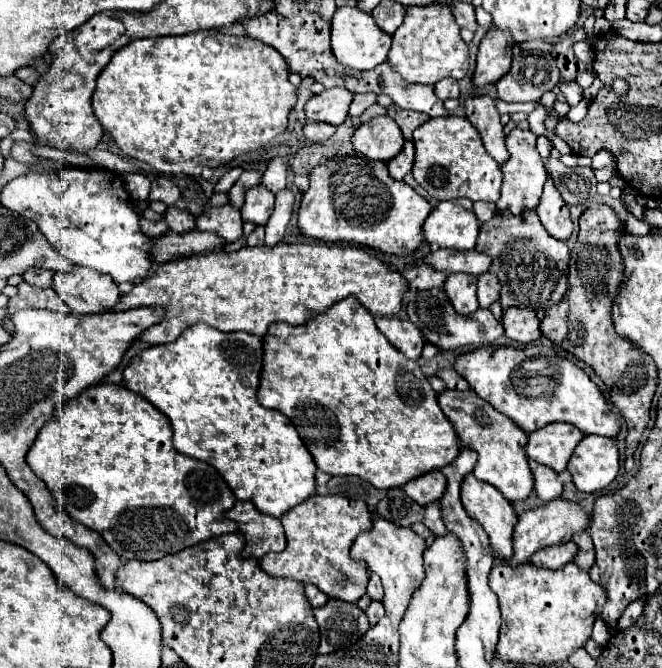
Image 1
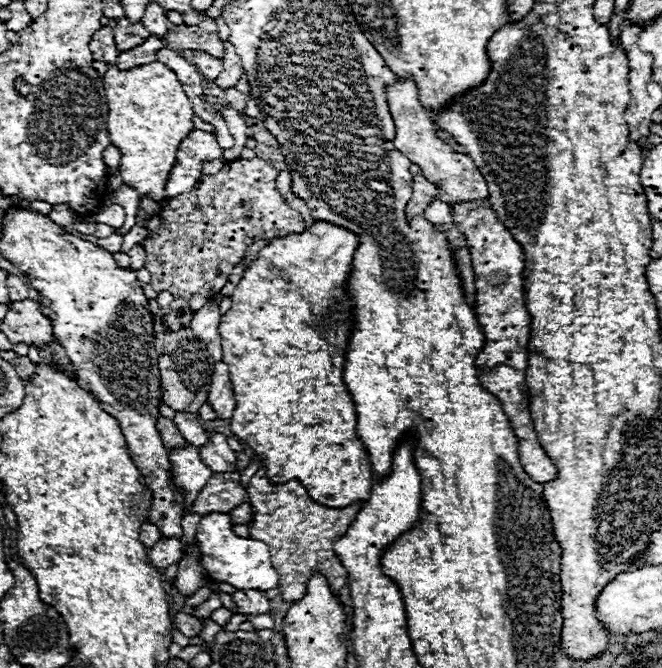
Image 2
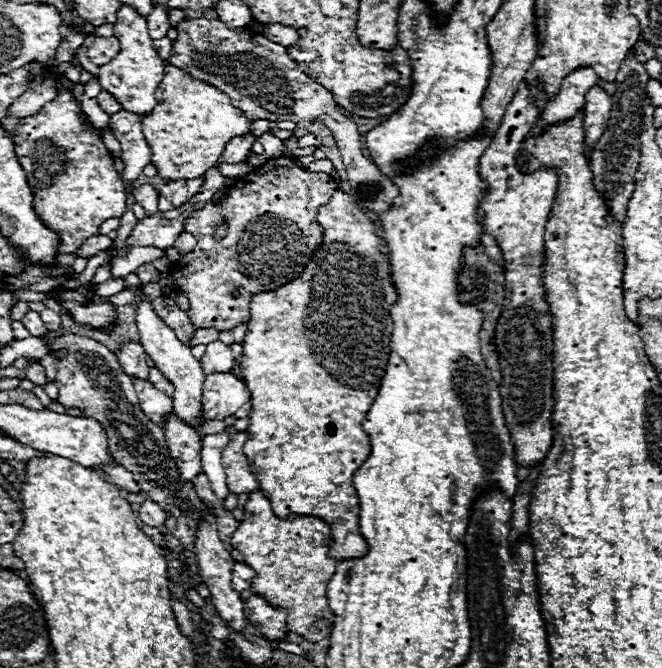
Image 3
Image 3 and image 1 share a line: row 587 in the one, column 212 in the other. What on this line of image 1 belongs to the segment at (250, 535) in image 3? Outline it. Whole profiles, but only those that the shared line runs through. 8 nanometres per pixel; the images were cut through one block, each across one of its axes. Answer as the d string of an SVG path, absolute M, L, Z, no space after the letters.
M276 244L272 248L268 246L254 246L254 248L242 248L238 252L206 252L196 254L182 260L164 262L158 266L156 274L150 278L144 278L142 282L134 284L128 294L122 294L118 304L114 308L108 308L112 312L128 310L128 308L140 308L140 306L162 306L166 310L160 324L150 326L144 330L138 340L148 344L168 344L174 342L186 328L192 324L204 322L220 332L236 332L244 330L256 336L264 336L270 322L286 322L292 326L304 324L306 320L314 318L316 314L326 312L334 302L356 296L364 308L368 308L372 314L380 316L392 316L402 306L402 296L408 290L406 280L400 276L400 272L390 270L386 264L370 256L368 252L360 248L340 248L340 246L326 246L326 244Z

